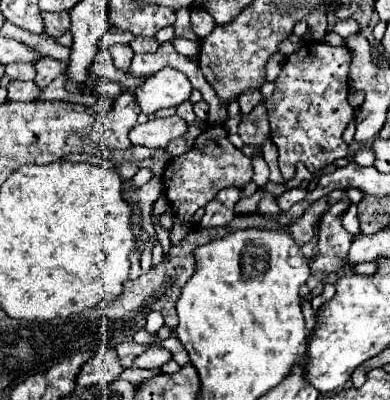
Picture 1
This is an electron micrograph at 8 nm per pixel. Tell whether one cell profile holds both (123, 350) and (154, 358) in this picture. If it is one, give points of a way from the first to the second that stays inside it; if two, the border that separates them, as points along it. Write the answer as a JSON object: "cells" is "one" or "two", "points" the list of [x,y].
{"cells":"two","points":[[134,367],[134,362],[144,352],[147,352],[149,349],[151,349],[152,346],[155,346],[156,344]]}

